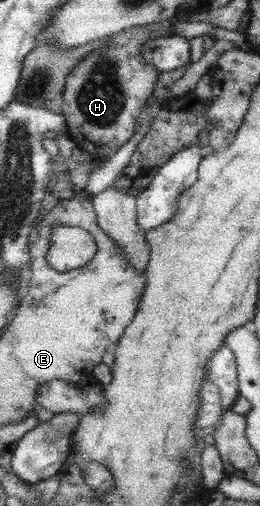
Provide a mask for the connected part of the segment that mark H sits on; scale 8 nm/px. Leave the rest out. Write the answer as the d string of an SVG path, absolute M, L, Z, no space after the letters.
M164 20L160 23L138 26L127 29L125 32L118 32L107 48L87 55L69 75L62 97L62 111L67 117L67 133L71 135L72 141L75 141L82 151L86 151L99 167L102 167L103 163L106 163L114 153L118 153L118 149L124 143L128 143L136 133L137 119L141 116L149 99L153 97L160 72L143 56L143 43L155 37L172 35L171 24Z

